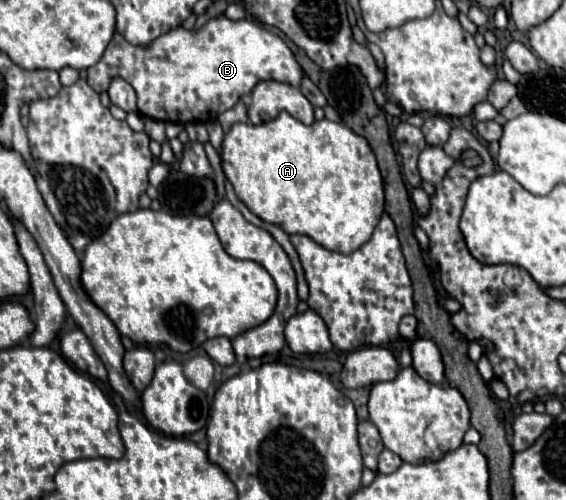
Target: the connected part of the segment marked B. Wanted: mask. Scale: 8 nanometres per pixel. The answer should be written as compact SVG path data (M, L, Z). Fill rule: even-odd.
M218 16L206 22L200 30L184 30L182 26L178 26L176 30L170 30L168 34L156 38L148 48L134 46L116 32L100 62L88 68L88 84L100 94L108 88L114 76L122 76L128 84L132 84L138 98L138 112L142 116L162 122L186 124L192 120L214 120L218 114L230 110L244 94L250 94L252 88L262 80L278 80L292 86L300 86L304 70L300 68L292 50L280 36L272 34L270 30L258 26L248 18L232 22L226 16Z

